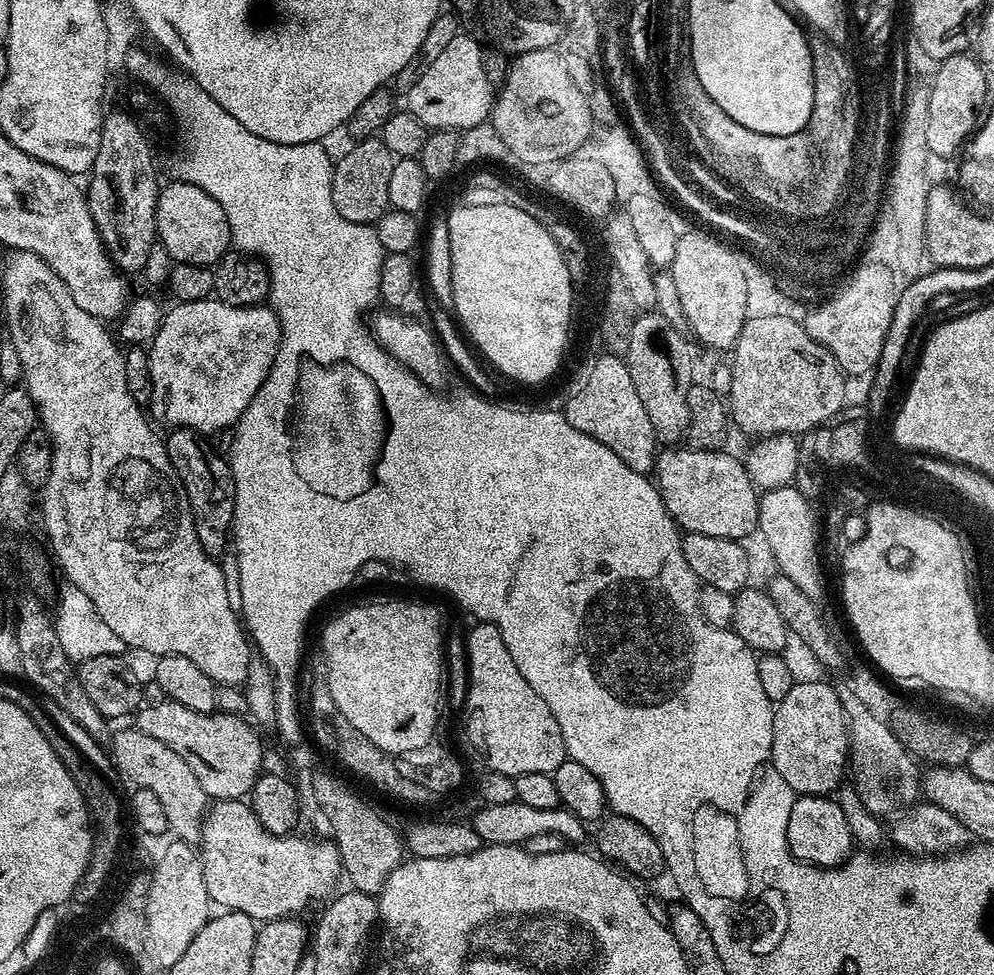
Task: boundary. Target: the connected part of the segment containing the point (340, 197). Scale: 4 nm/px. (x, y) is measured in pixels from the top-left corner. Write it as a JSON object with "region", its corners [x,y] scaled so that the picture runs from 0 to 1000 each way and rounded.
{"region":[[[380,142],[357,145],[355,152],[343,164],[337,165],[334,173],[334,202],[338,217],[354,230],[377,231],[391,216],[392,177],[399,161]]]}

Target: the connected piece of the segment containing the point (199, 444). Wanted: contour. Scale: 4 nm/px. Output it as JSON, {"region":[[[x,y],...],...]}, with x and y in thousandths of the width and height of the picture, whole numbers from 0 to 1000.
{"region":[[[175,439],[172,440],[168,444],[170,447],[167,447],[165,451],[165,461],[167,462],[167,466],[171,470],[171,474],[173,475],[173,481],[177,484],[177,489],[181,491],[181,497],[185,499],[185,511],[189,514],[189,520],[193,523],[193,534],[195,535],[195,544],[199,548],[199,556],[203,560],[203,564],[209,567],[210,570],[217,572],[222,569],[226,565],[225,554],[227,558],[227,551],[230,549],[232,539],[233,539],[233,528],[235,527],[235,515],[237,514],[237,499],[235,498],[235,494],[233,493],[233,481],[231,479],[230,473],[228,471],[225,472],[220,468],[219,465],[216,464],[215,461],[212,459],[209,455],[204,455],[204,450],[199,449],[198,444],[193,443],[190,439]]]}

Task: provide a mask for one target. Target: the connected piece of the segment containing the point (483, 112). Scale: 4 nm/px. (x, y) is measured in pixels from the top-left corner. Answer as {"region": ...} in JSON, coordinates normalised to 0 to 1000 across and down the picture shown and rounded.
{"region":[[[460,35],[455,43],[450,44],[445,55],[430,69],[429,74],[408,93],[410,107],[408,113],[421,125],[425,125],[432,133],[466,133],[488,126],[495,118],[497,106],[497,87],[489,80],[483,67],[485,46],[467,35]]]}

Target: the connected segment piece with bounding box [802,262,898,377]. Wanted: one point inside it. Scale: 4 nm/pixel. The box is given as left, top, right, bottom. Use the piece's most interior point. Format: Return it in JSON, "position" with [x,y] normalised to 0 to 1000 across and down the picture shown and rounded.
{"position":[858,337]}

